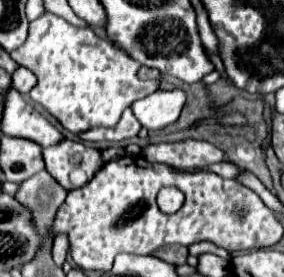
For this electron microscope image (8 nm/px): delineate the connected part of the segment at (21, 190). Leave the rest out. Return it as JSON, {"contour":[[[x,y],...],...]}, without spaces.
{"contour":[[[40,171],[34,177],[20,183],[16,191],[16,199],[32,211],[38,229],[46,233],[50,231],[52,219],[58,207],[62,205],[62,201],[66,199],[66,193],[68,191],[64,191],[60,183],[56,183],[52,175],[48,175],[48,171]]]}

